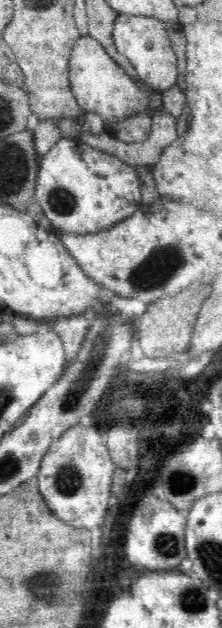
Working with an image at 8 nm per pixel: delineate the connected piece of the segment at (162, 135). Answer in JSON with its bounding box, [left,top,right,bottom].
[78,90,177,166]

